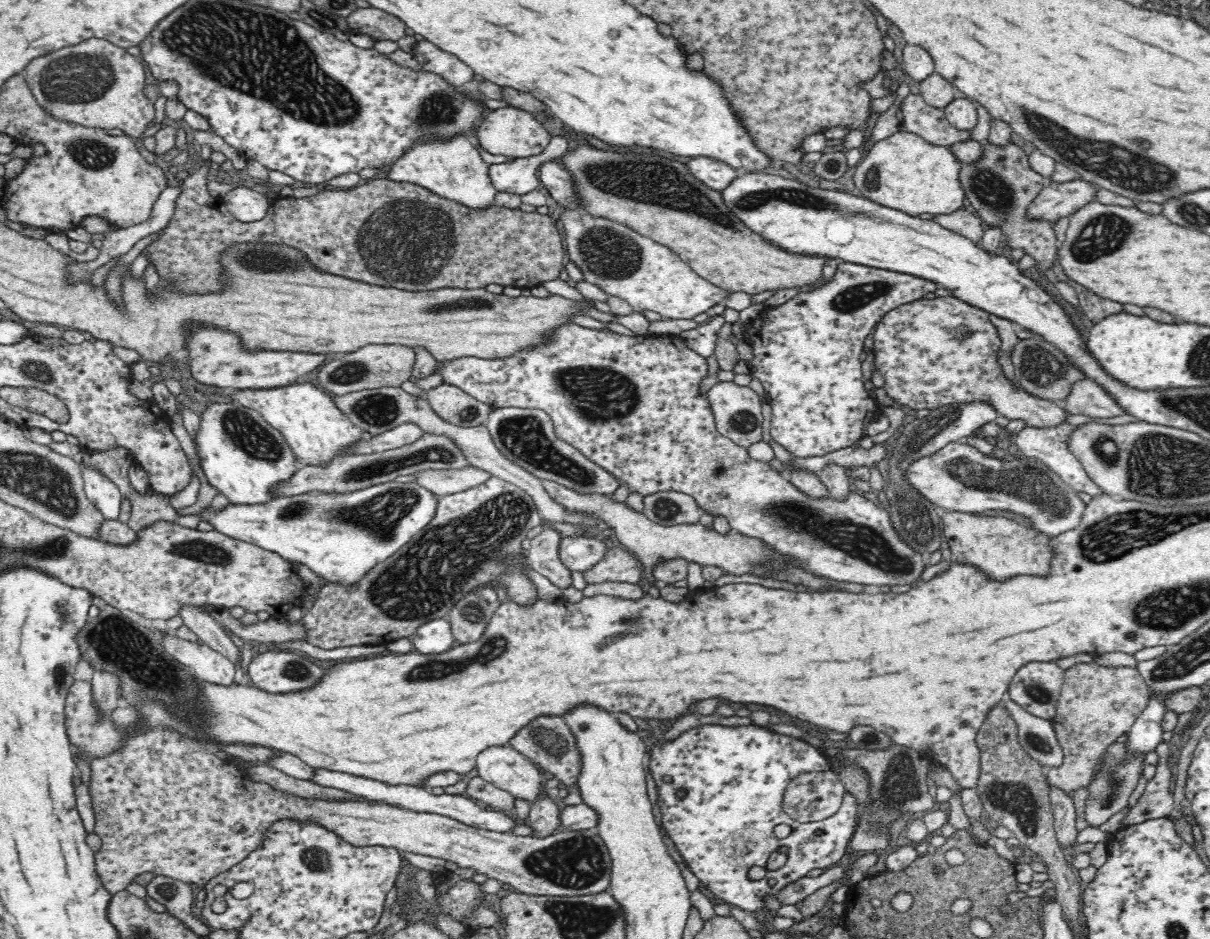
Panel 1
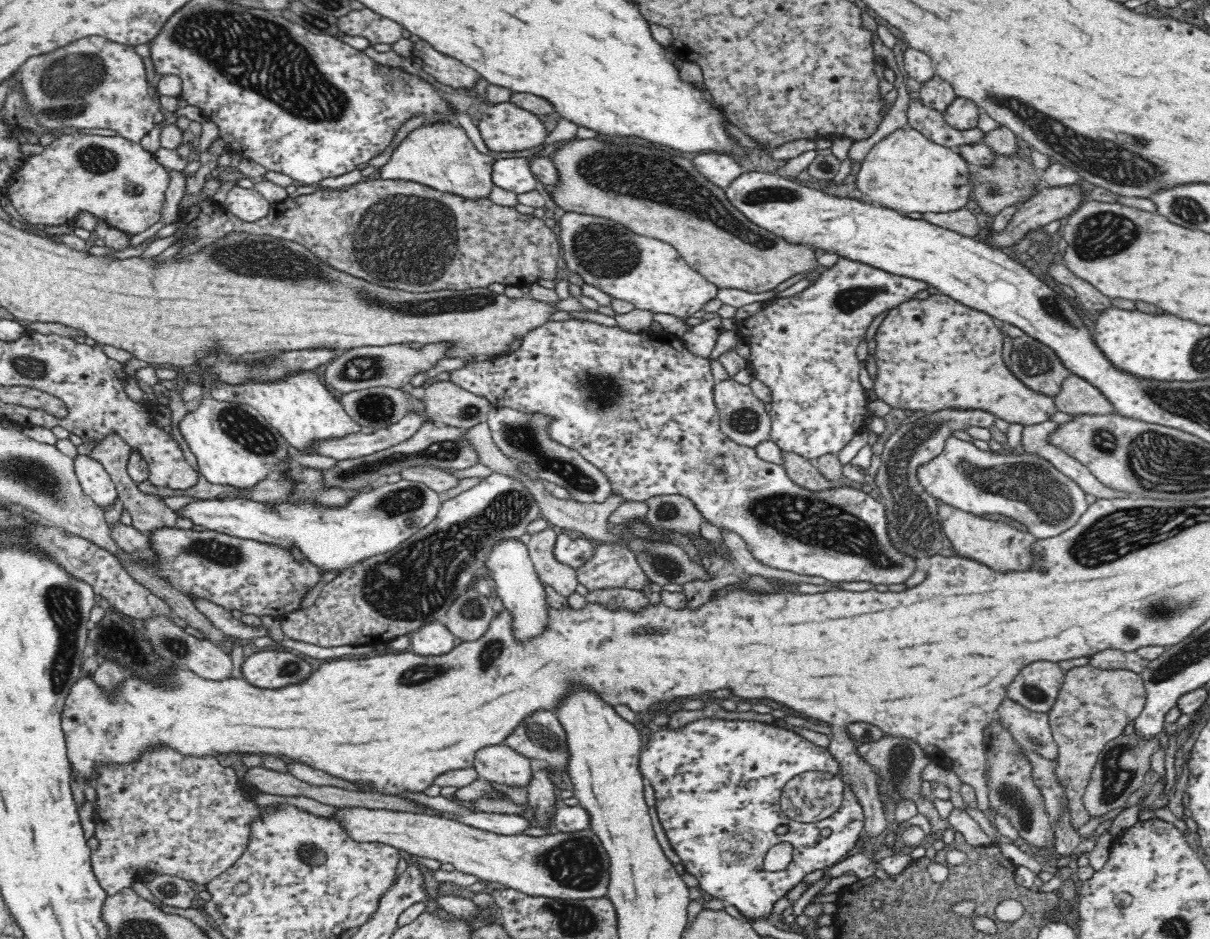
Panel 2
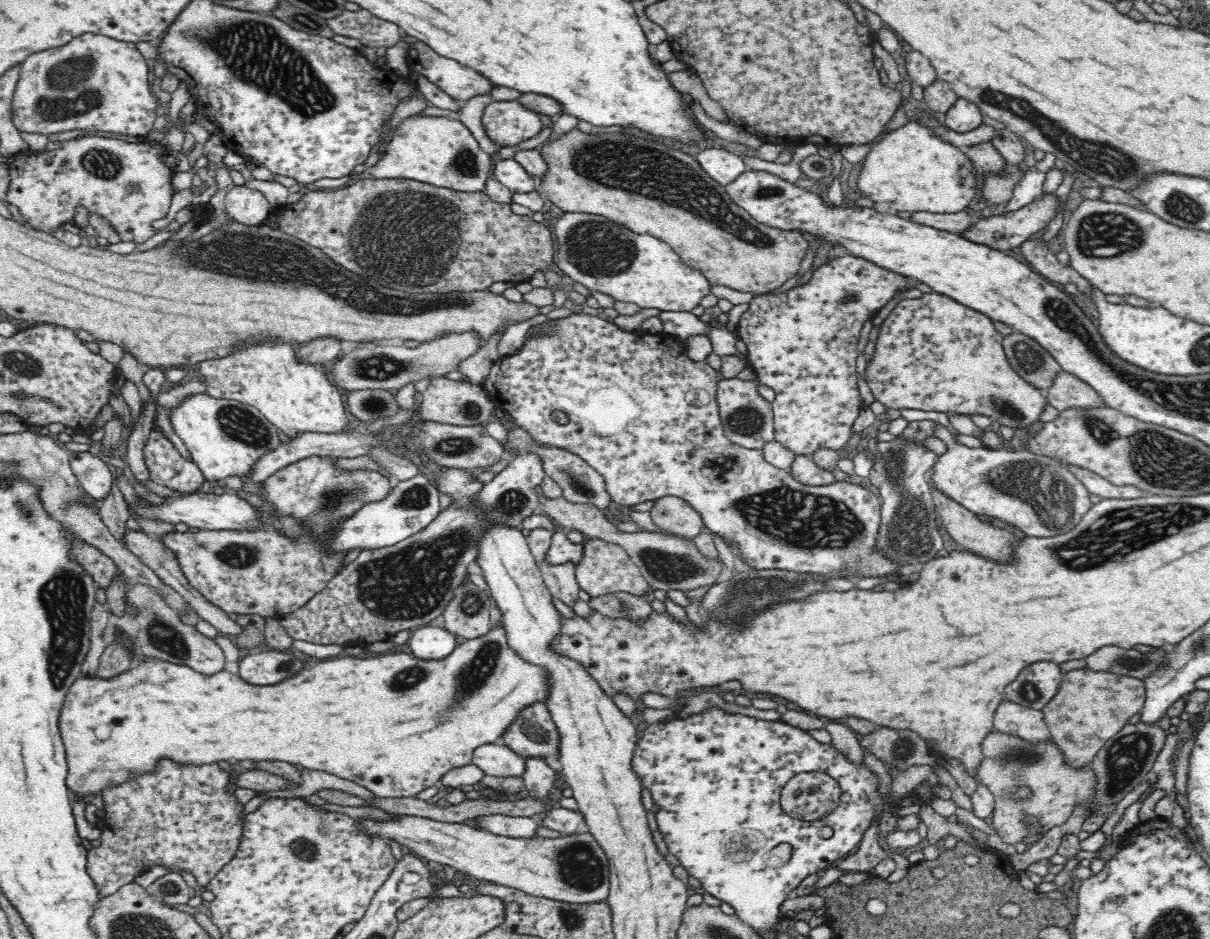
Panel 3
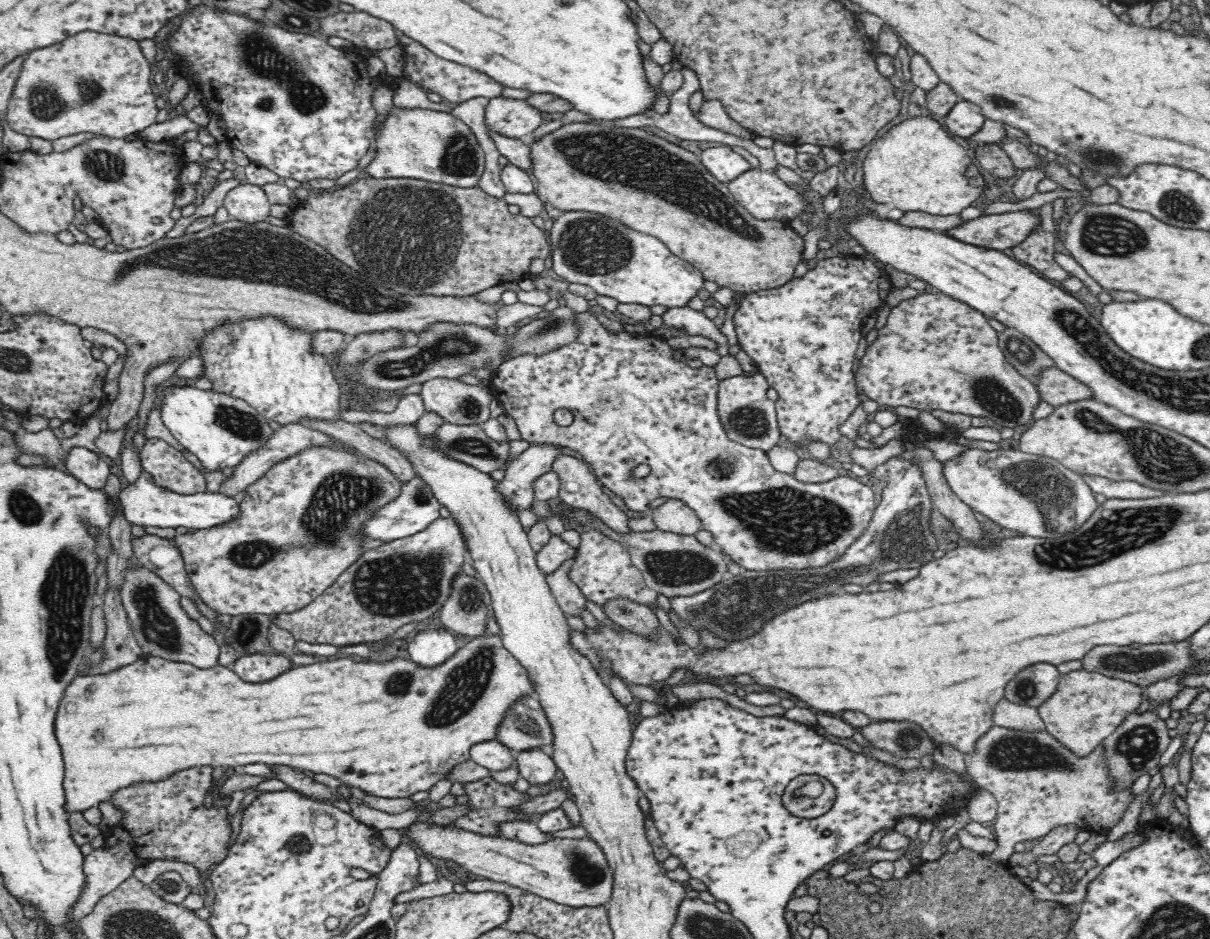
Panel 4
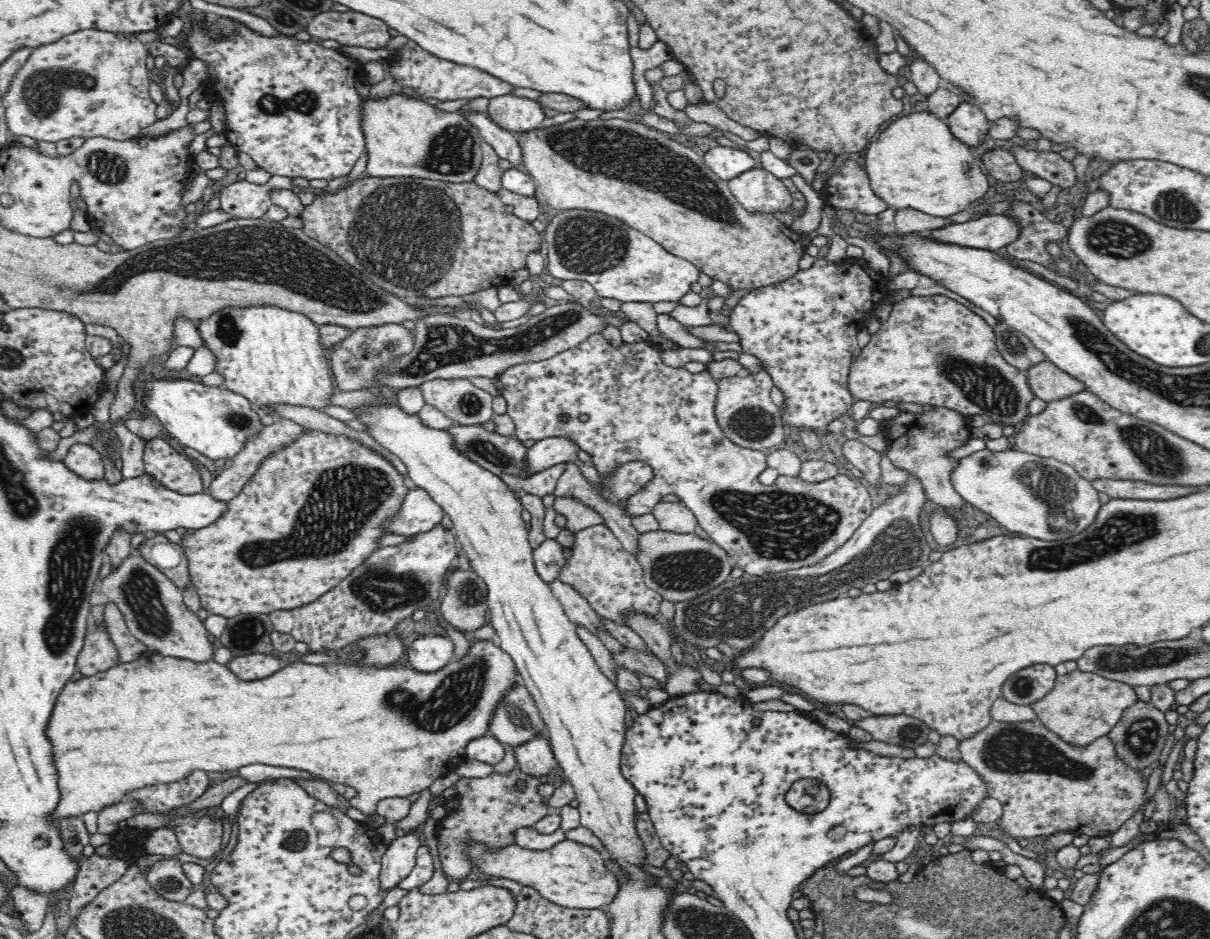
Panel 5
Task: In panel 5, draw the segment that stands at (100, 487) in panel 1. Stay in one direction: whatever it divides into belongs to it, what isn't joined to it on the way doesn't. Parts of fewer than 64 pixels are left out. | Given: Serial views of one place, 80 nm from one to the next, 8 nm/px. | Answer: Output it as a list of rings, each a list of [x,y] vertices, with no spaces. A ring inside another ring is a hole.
[[[74,444],[63,460],[66,466],[86,480],[105,478],[105,466],[100,452],[89,445]]]

